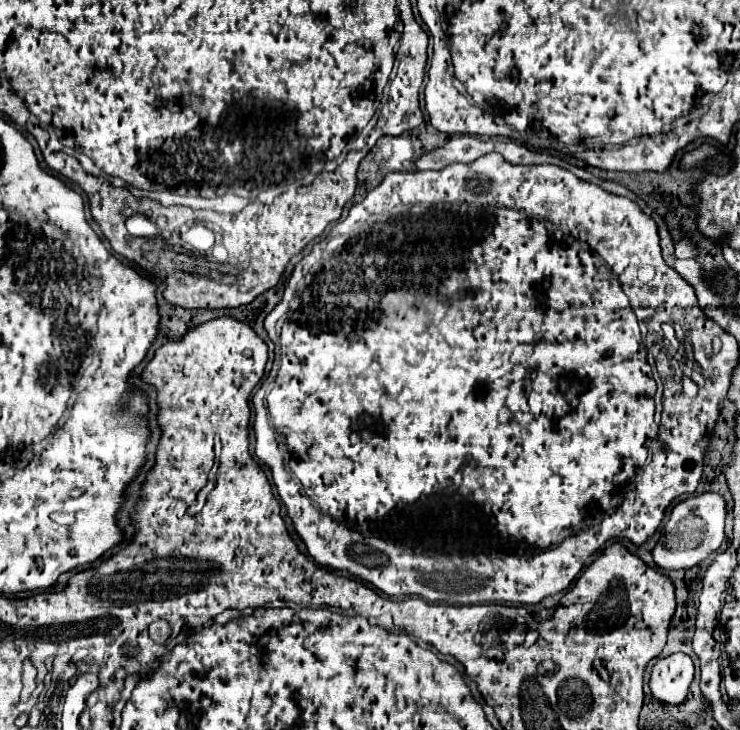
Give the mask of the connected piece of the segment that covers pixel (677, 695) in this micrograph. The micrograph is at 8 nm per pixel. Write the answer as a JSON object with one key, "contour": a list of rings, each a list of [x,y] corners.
{"contour":[[[674,653],[662,657],[652,667],[650,675],[652,695],[664,703],[680,705],[686,701],[692,677],[694,677],[694,665],[686,653]]]}

